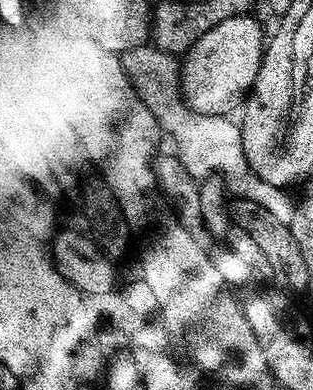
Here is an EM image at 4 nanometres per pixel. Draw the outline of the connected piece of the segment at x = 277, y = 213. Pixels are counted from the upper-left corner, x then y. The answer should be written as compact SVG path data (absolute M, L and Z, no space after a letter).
M158 47L138 48L130 54L129 72L131 81L143 96L149 111L153 111L160 130L175 140L175 145L179 148L177 150L179 161L189 171L191 177L206 179L222 175L230 192L236 198L257 203L265 207L265 211L272 213L276 219L281 219L281 223L290 225L296 205L288 205L287 200L283 200L275 188L263 189L260 181L248 176L251 168L249 165L243 165L243 160L247 156L239 146L239 142L243 140L242 128L236 122L234 125L230 116L205 115L197 112L190 104L183 105L185 94L181 80L181 61L176 54L165 53Z

